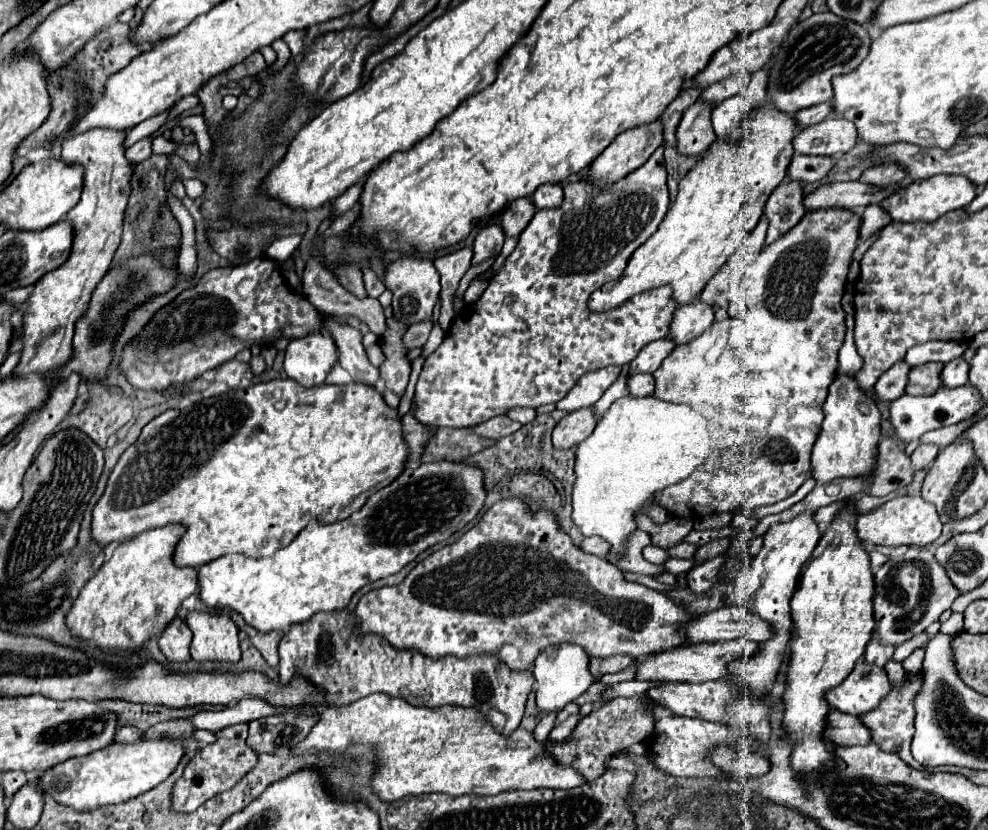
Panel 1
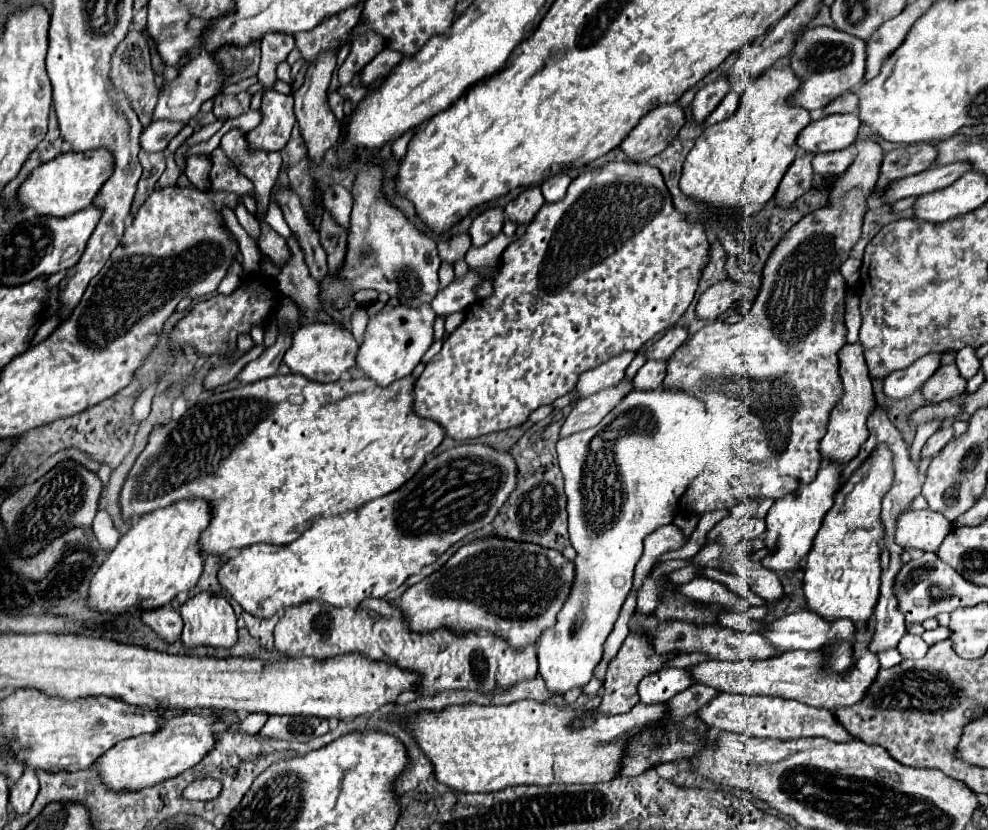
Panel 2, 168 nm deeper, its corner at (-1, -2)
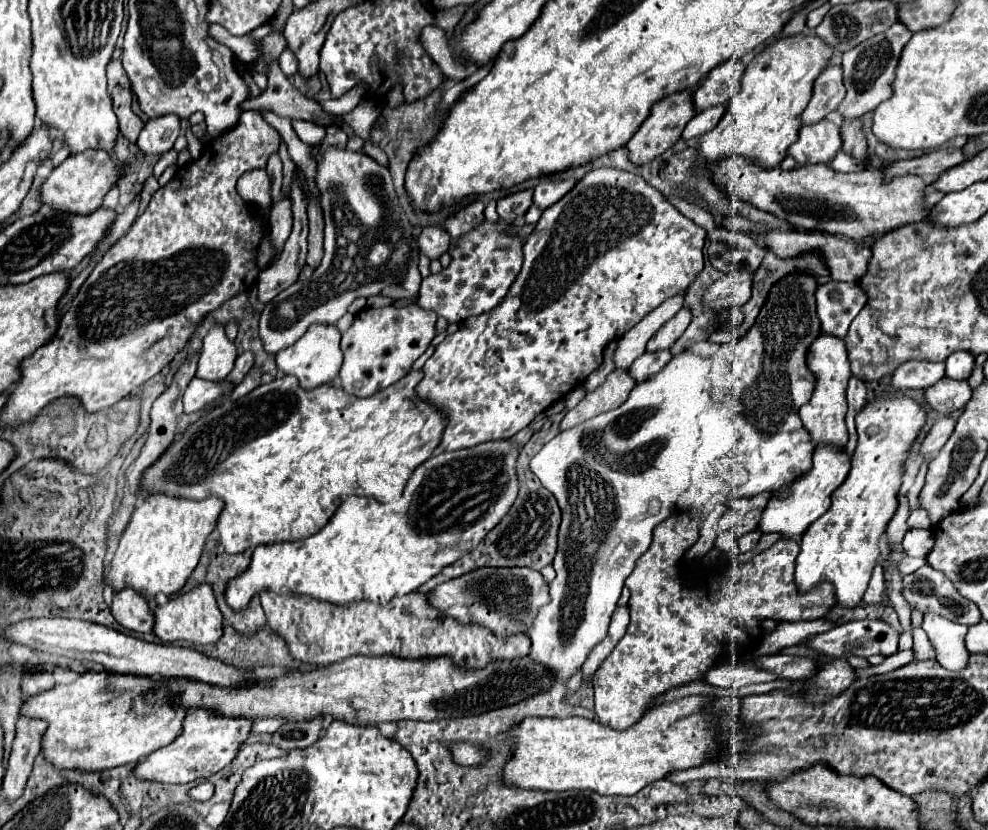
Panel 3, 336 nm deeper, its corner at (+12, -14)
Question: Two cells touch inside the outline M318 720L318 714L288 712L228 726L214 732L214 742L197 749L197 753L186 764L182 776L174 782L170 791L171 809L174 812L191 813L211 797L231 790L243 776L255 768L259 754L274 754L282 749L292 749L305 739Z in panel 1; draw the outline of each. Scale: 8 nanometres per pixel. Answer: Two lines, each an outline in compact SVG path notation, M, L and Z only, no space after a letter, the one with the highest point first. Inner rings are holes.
M293 712L251 720L248 723L247 746L257 755L290 750L305 739L318 720L318 714Z
M248 723L228 726L215 733L215 740L197 749L191 761L186 764L180 776L170 791L170 807L174 812L191 813L201 804L218 796L221 792L231 790L235 784L255 768L258 755L247 746Z

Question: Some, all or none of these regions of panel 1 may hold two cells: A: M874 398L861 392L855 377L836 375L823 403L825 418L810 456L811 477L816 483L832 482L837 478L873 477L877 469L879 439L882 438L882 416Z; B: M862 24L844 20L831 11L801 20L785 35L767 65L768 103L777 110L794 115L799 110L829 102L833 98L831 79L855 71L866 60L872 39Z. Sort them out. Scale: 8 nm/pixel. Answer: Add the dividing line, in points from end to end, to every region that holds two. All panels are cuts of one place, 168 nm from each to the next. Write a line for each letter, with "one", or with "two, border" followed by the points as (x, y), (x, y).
A: one
B: one

